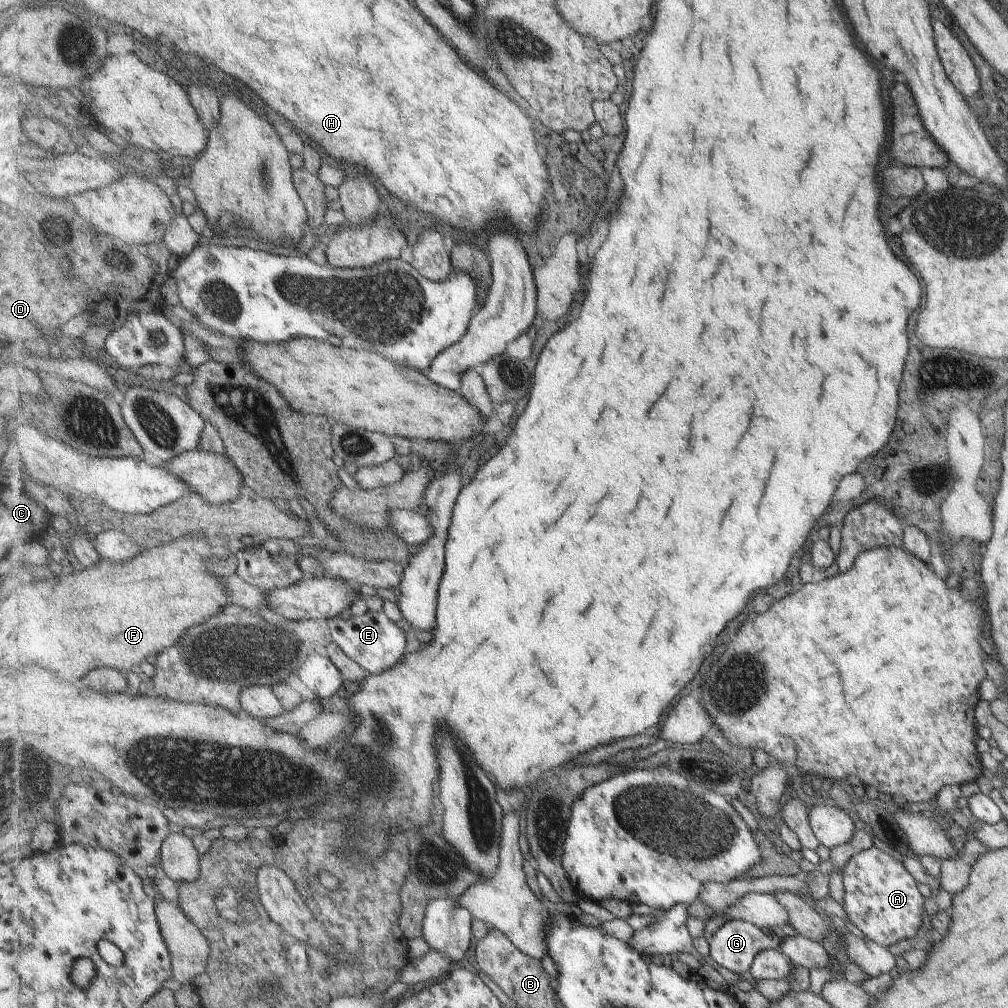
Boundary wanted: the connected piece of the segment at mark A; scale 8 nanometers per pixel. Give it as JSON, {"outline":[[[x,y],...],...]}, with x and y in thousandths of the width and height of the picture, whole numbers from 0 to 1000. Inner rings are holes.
{"outline":[[[869,840],[847,848],[836,862],[837,895],[840,911],[858,931],[881,939],[893,933],[907,931],[917,905],[917,893],[907,871],[883,847]]]}

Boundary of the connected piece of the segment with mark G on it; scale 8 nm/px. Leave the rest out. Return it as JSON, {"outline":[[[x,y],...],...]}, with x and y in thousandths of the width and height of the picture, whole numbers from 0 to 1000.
{"outline":[[[726,912],[708,925],[703,947],[710,956],[735,965],[743,962],[751,946],[772,941],[774,936],[774,929],[768,923],[759,924],[745,915]]]}

